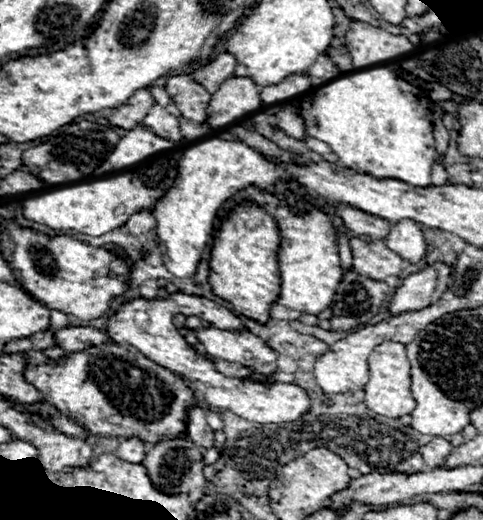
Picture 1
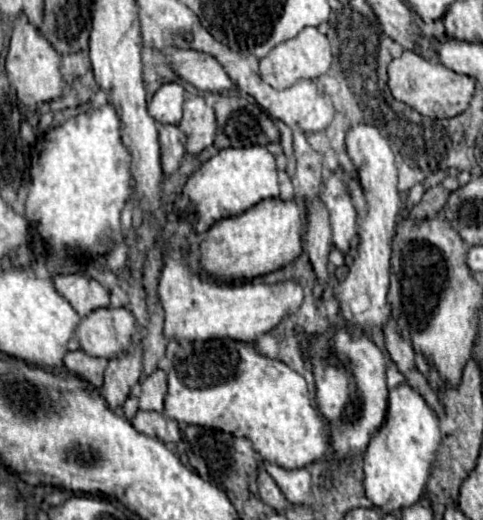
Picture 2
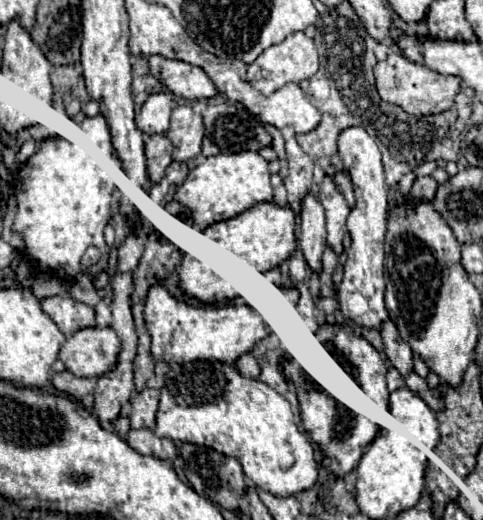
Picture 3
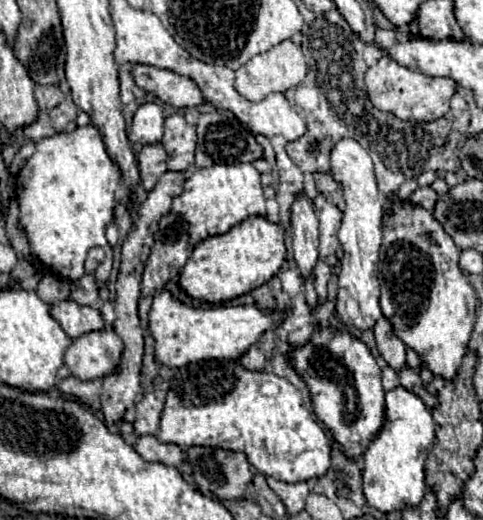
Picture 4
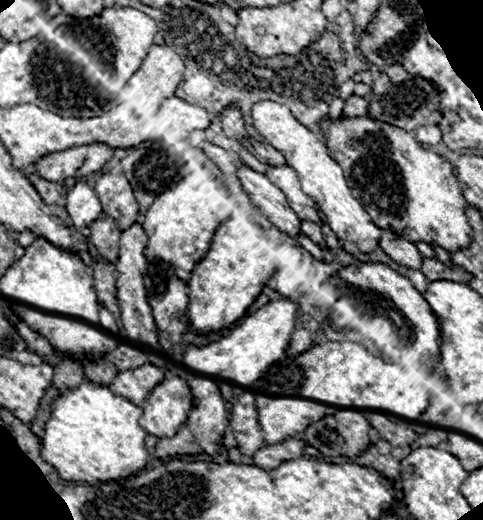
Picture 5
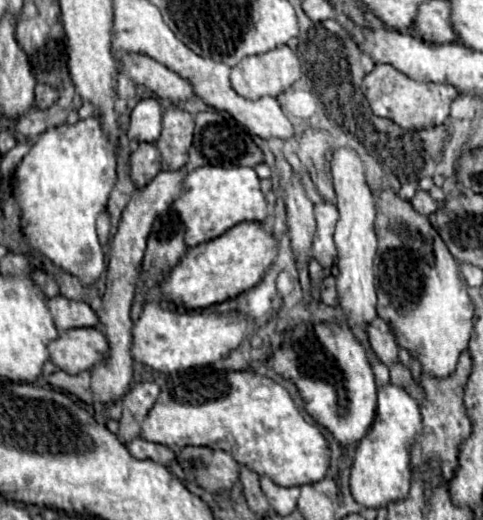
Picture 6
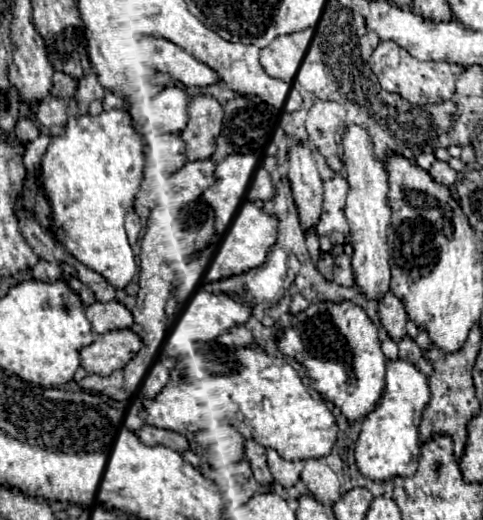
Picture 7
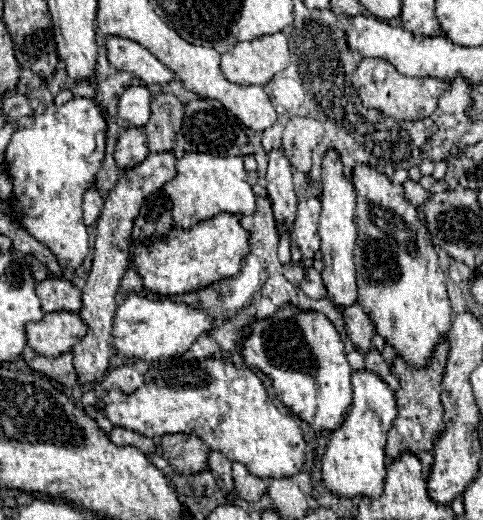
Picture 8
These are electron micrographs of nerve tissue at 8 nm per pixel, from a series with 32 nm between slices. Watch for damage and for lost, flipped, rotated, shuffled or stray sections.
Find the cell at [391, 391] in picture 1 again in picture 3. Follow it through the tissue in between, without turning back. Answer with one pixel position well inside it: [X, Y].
[295, 60]

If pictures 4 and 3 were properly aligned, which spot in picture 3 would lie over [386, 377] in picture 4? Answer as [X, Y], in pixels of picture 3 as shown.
[391, 375]

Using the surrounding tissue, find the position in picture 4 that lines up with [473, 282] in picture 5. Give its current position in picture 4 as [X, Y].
[434, 407]

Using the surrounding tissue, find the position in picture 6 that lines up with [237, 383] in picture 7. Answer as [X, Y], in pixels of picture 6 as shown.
[228, 407]

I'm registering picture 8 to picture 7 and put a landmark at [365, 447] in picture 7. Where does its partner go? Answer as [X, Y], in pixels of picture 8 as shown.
[333, 467]

